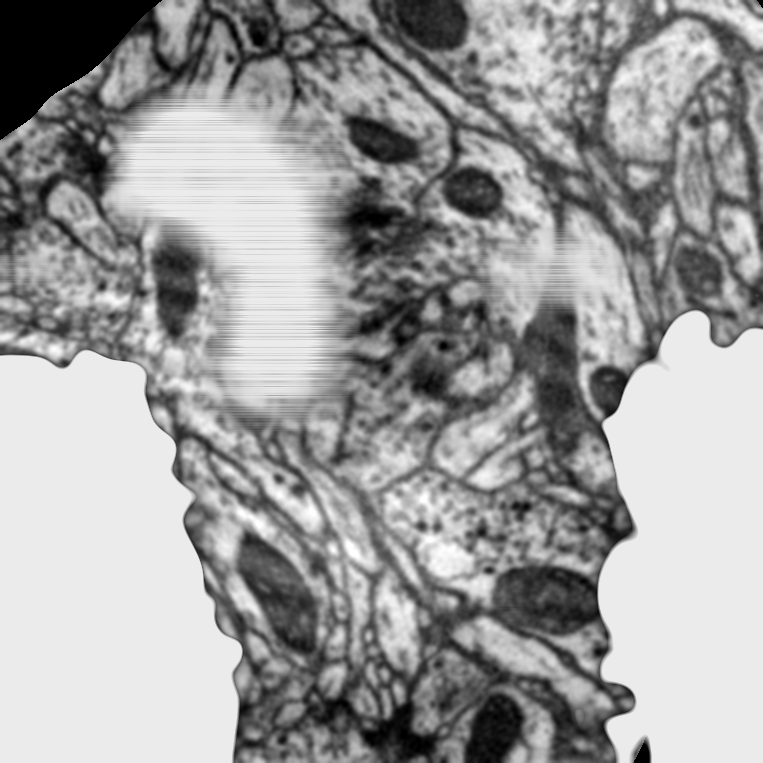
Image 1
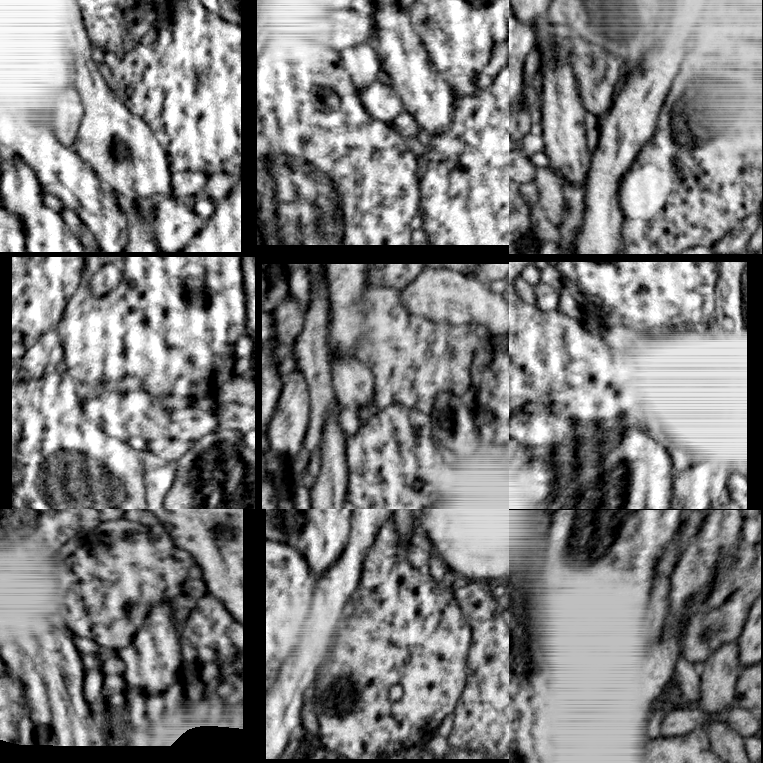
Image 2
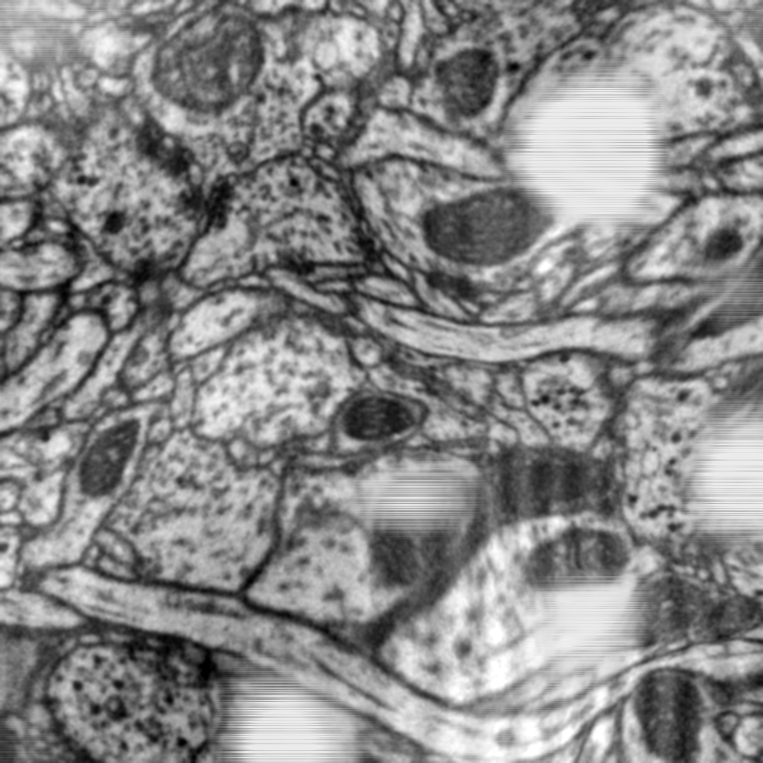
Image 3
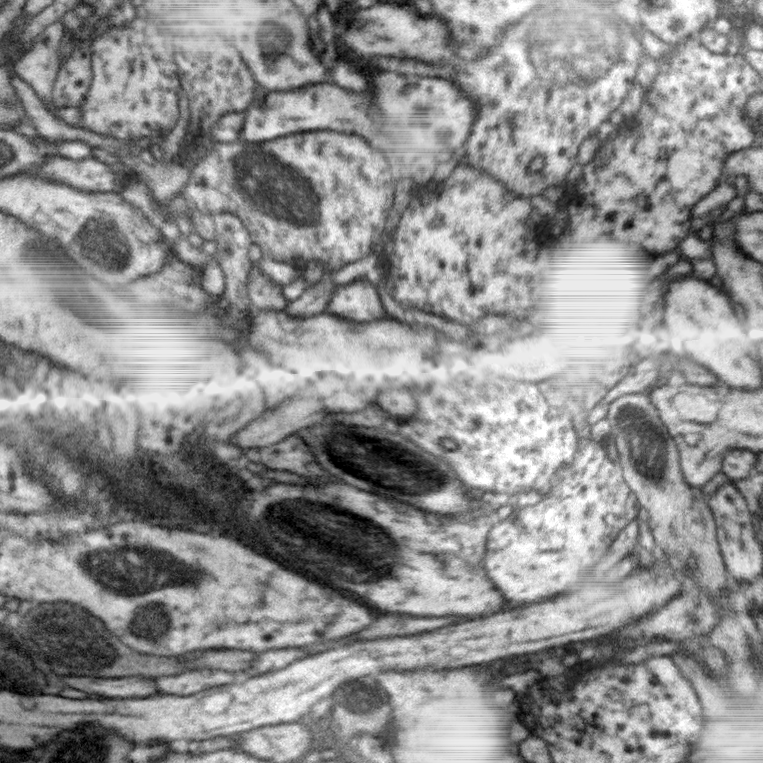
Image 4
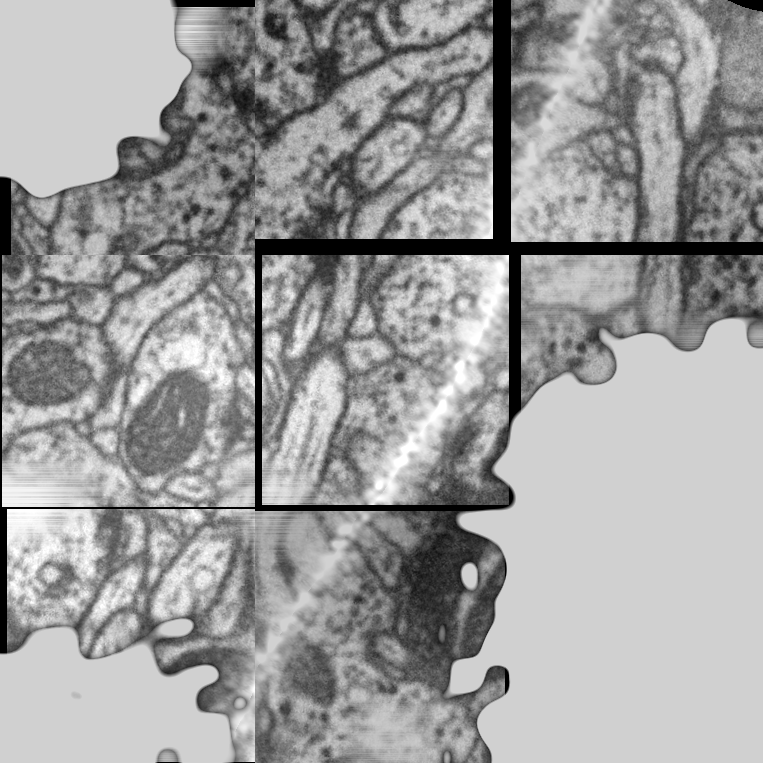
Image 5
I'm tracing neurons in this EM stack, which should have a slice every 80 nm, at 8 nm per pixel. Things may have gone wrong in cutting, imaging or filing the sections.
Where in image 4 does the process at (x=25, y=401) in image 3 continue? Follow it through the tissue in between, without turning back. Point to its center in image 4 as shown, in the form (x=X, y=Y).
(x=701, y=318)

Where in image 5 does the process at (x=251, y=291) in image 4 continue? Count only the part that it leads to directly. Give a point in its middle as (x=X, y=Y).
(x=235, y=473)

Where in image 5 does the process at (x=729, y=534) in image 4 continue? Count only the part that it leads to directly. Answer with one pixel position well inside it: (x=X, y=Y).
(x=666, y=54)

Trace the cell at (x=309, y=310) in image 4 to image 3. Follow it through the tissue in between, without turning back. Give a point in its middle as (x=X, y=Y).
(x=439, y=302)

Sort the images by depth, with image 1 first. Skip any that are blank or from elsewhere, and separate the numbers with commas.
1, 2, 5, 3, 4

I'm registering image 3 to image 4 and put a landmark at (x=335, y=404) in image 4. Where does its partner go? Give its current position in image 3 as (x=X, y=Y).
(x=414, y=379)

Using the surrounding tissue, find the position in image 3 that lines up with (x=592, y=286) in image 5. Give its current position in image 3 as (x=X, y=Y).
(x=231, y=537)

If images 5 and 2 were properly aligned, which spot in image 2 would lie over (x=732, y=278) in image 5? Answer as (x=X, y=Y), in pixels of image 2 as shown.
(x=390, y=627)

